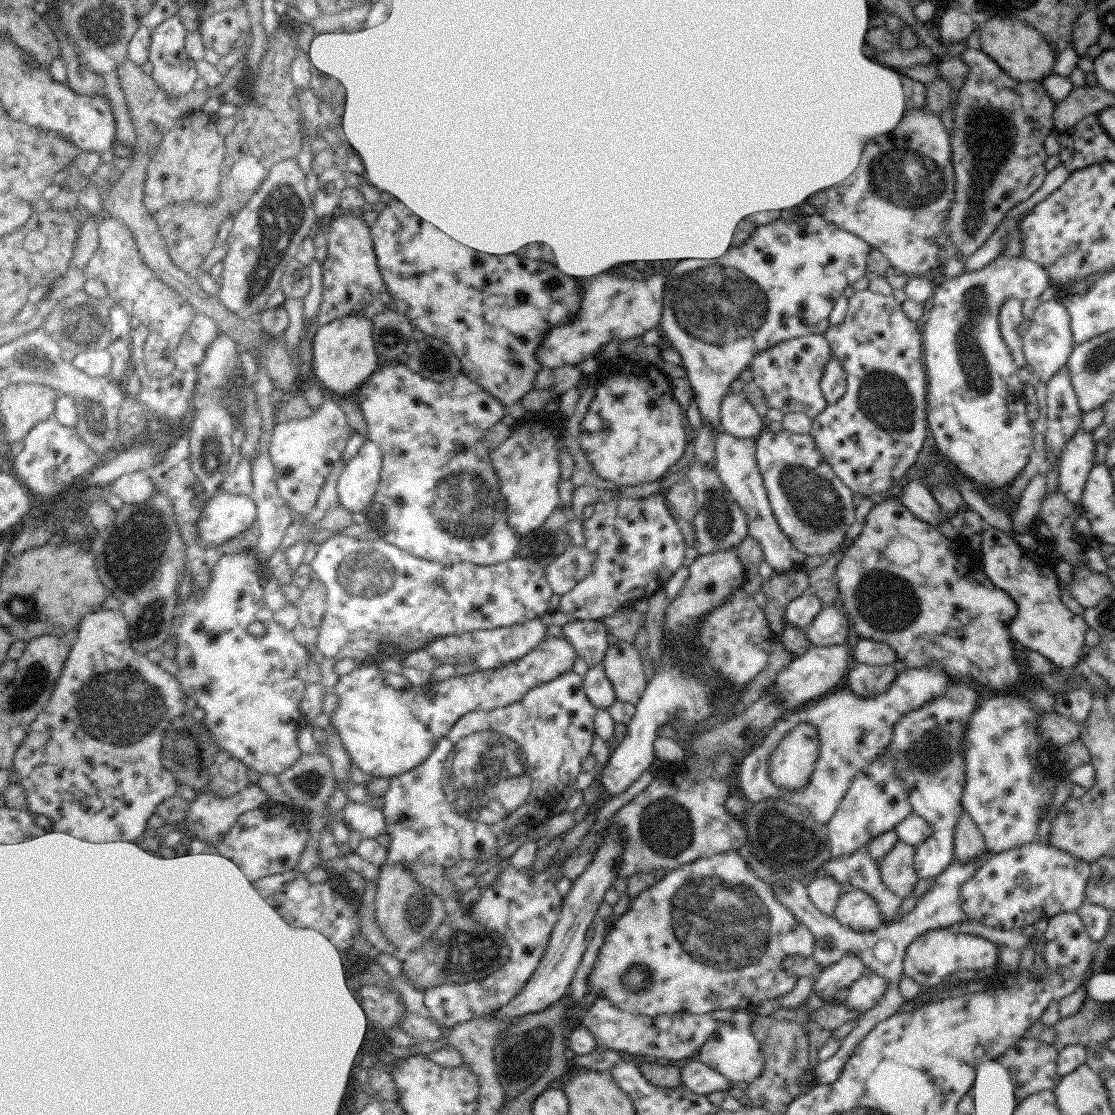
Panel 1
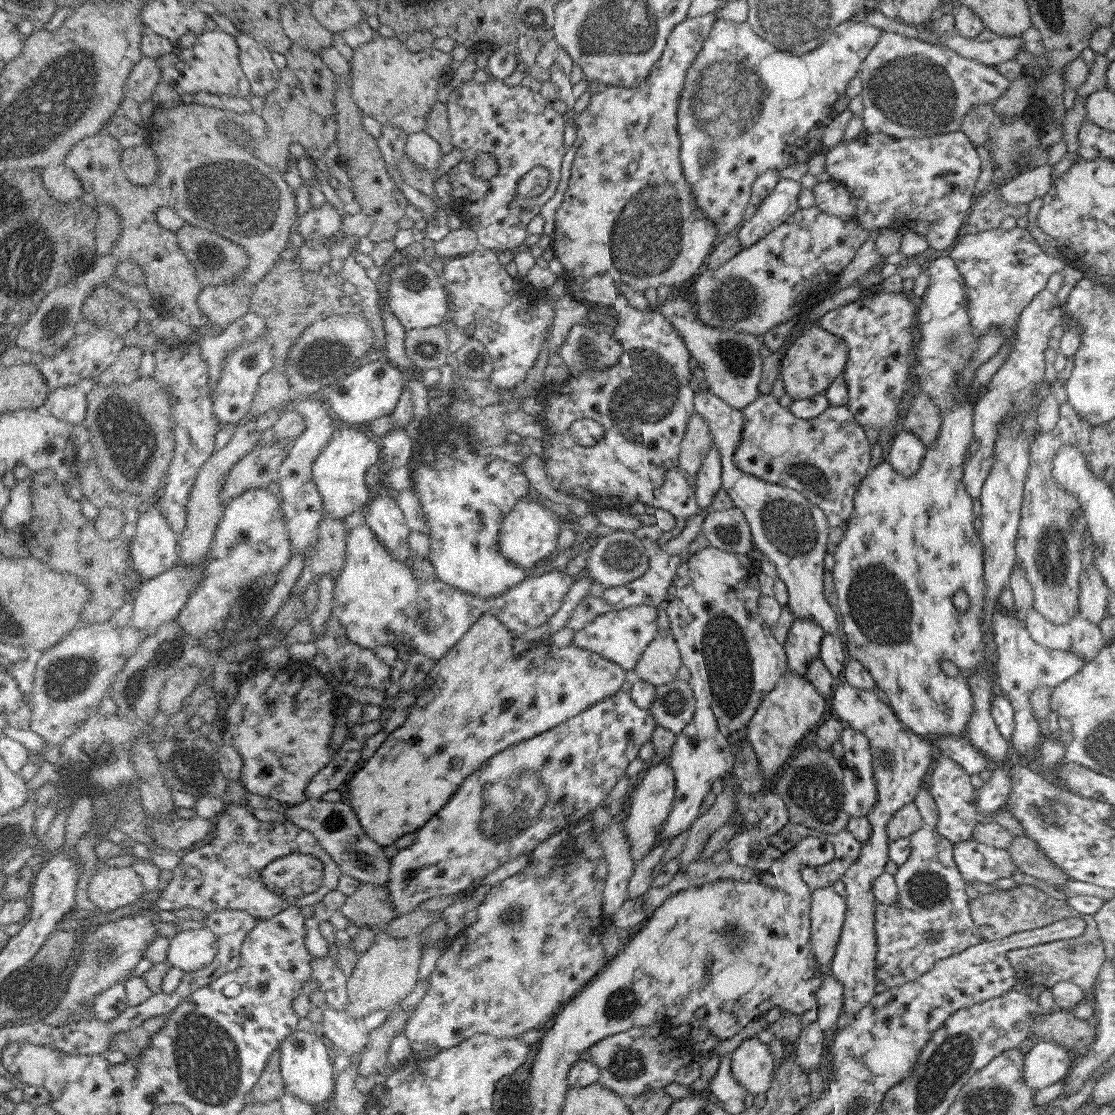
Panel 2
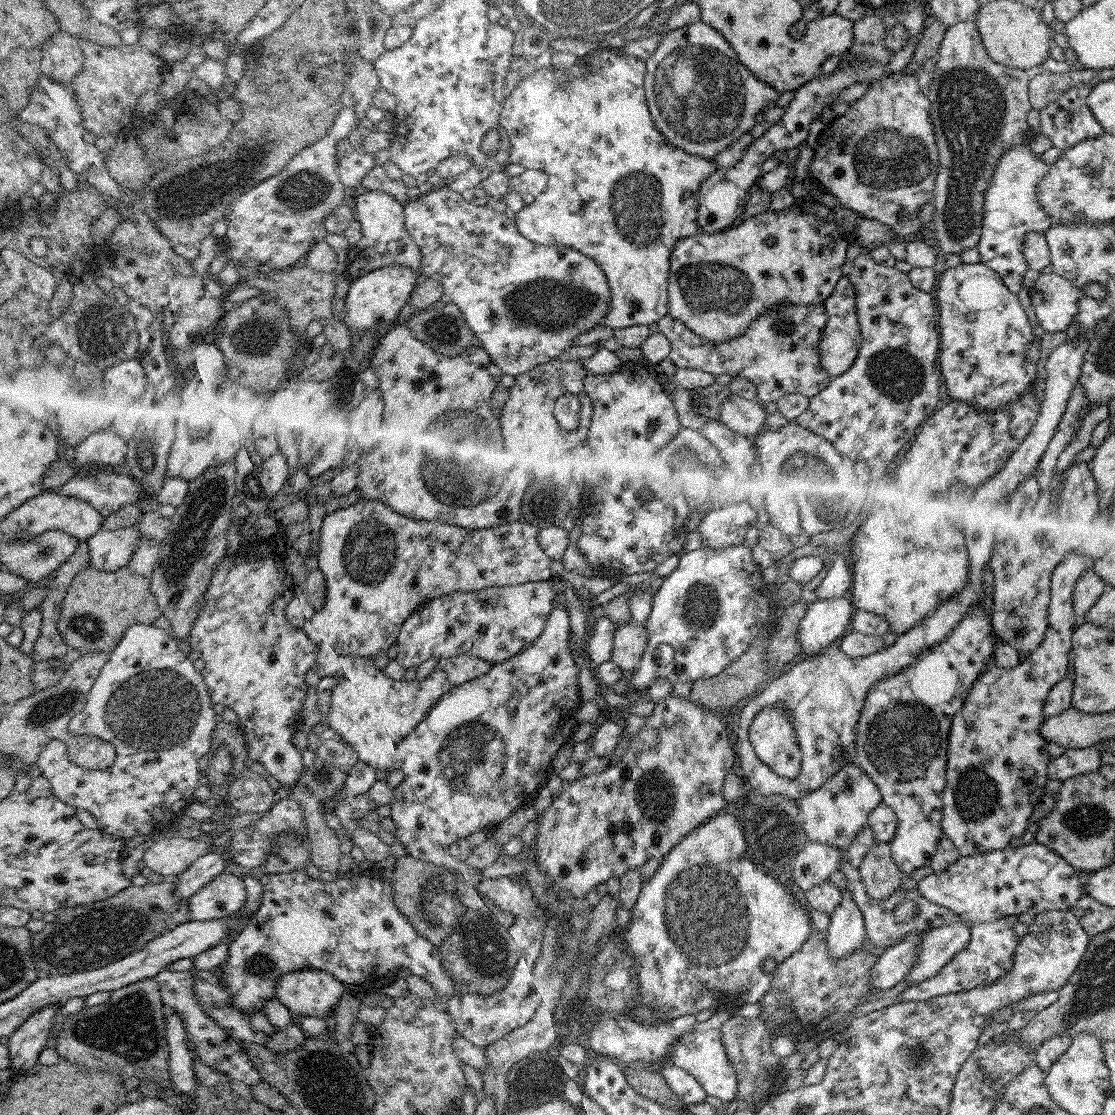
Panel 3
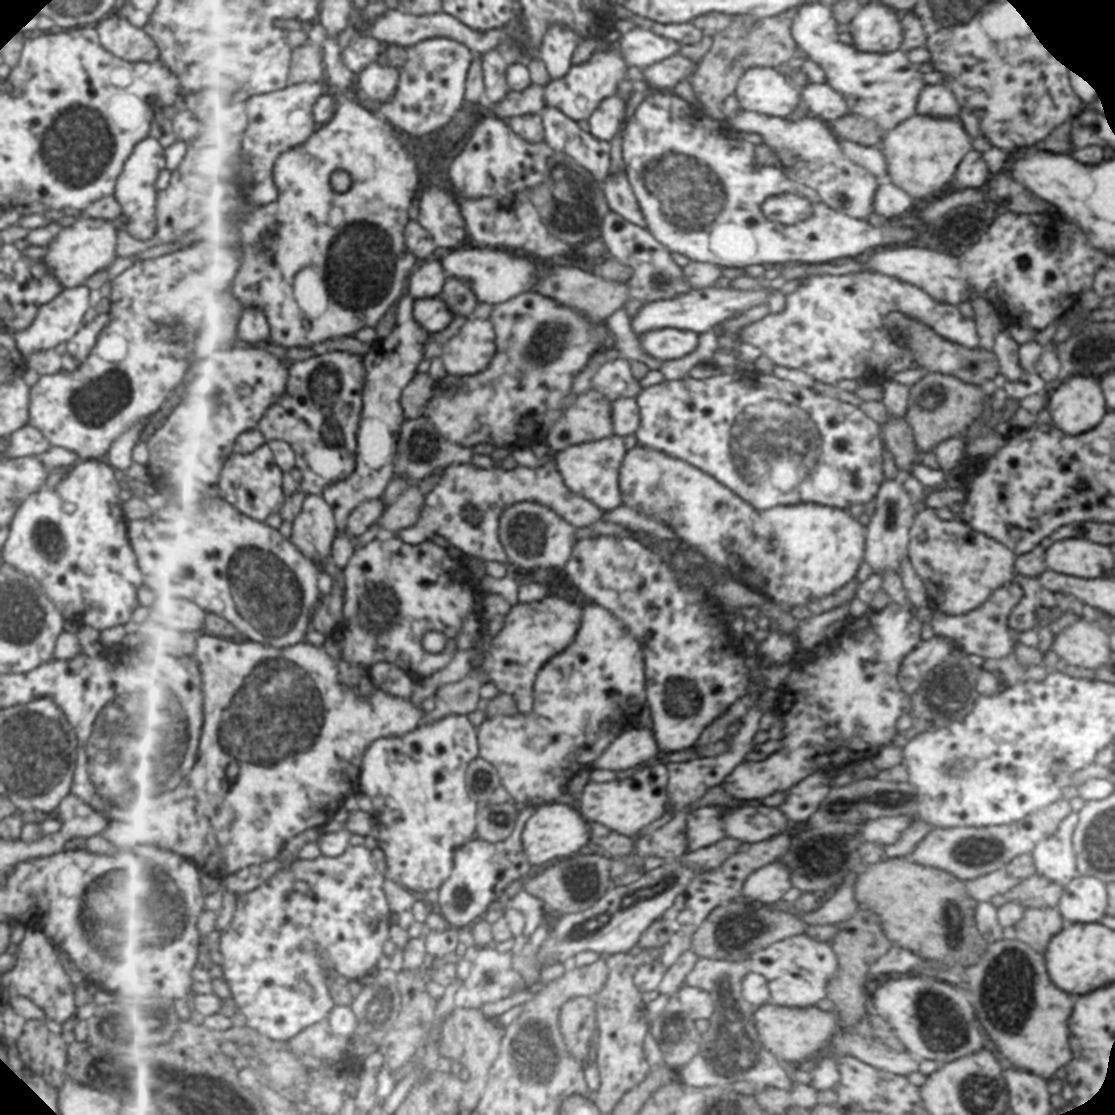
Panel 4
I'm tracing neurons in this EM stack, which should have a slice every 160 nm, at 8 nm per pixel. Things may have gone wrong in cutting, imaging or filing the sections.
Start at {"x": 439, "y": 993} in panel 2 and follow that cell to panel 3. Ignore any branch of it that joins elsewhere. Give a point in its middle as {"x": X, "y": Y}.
{"x": 480, "y": 1020}

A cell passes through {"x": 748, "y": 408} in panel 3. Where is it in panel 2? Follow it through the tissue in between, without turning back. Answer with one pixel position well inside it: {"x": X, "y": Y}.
{"x": 733, "y": 363}

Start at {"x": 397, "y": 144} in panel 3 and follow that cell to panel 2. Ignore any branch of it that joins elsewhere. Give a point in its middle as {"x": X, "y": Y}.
{"x": 522, "y": 132}

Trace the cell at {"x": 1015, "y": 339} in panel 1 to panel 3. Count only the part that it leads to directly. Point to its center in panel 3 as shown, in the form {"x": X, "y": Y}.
{"x": 1012, "y": 210}

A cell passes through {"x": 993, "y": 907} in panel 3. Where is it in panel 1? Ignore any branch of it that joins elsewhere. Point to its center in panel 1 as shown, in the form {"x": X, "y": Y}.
{"x": 1020, "y": 888}

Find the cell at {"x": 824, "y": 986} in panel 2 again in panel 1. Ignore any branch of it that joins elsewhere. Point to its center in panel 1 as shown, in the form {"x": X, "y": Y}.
{"x": 868, "y": 992}

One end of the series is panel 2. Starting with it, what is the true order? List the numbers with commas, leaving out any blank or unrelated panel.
2, 4, 1, 3

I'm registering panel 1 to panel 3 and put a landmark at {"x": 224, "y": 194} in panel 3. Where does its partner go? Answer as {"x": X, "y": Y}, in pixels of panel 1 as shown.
{"x": 214, "y": 215}

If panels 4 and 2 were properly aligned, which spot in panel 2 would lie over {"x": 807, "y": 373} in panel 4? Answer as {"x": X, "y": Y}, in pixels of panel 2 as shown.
{"x": 529, "y": 879}

